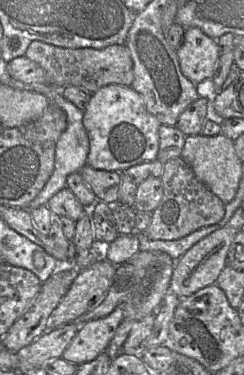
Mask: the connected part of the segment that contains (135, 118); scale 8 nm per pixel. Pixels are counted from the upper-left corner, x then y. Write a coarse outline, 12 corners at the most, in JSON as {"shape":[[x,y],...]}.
{"shape":[[131,86],[92,93],[87,165],[157,159],[161,123]]}

